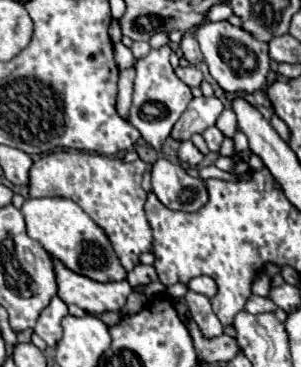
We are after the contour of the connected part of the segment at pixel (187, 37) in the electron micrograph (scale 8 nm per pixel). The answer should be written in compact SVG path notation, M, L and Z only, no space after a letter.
M190 32L184 34L180 46L182 46L182 50L184 50L184 58L186 58L190 64L200 64L200 62L204 62L204 56L202 56L202 52L200 52L200 48L198 48L198 42L194 40L194 36L192 36Z

